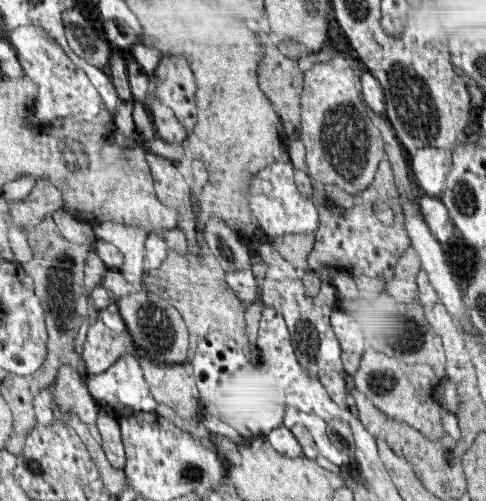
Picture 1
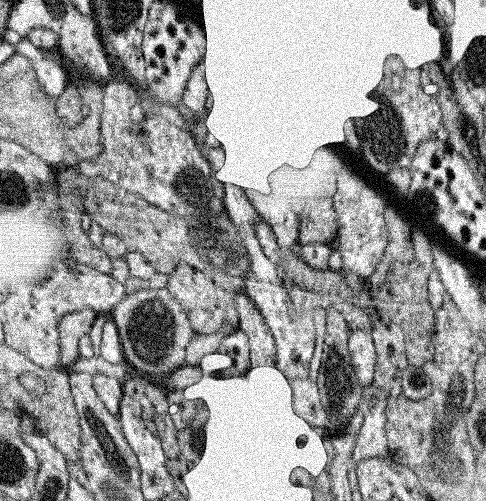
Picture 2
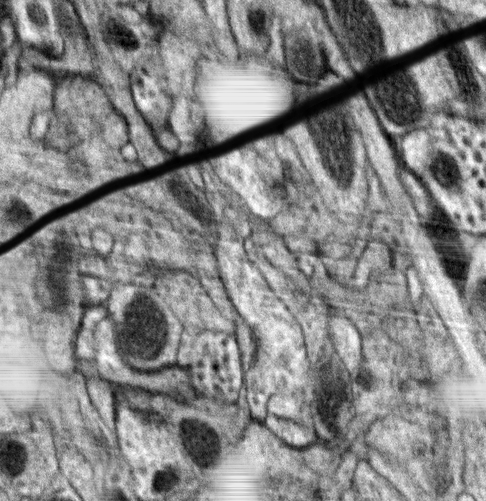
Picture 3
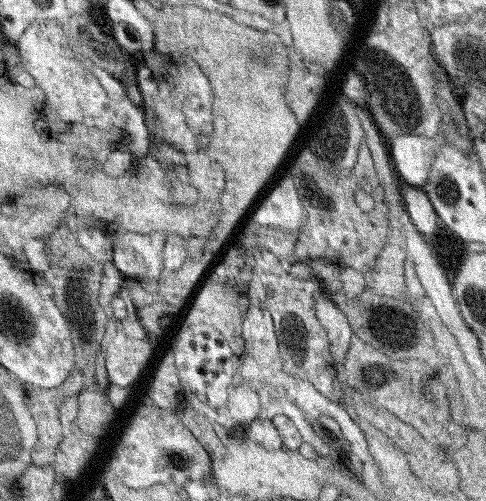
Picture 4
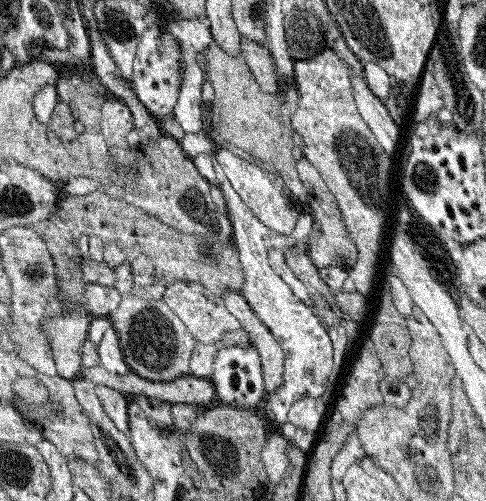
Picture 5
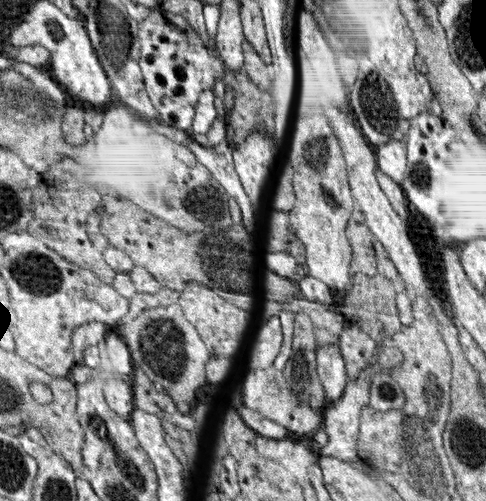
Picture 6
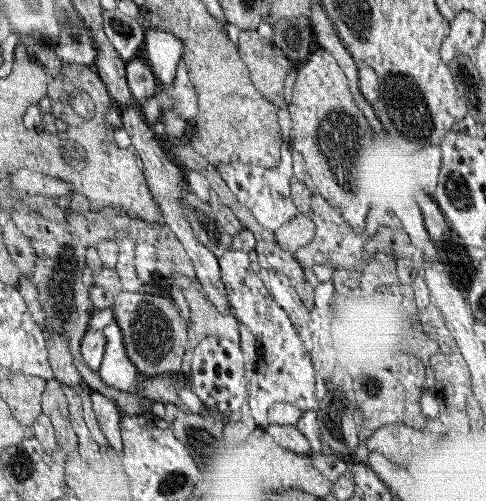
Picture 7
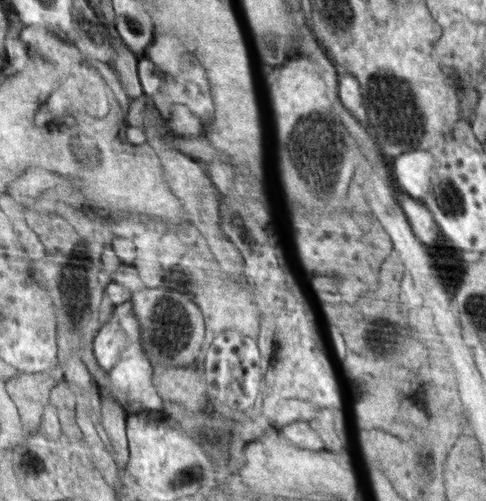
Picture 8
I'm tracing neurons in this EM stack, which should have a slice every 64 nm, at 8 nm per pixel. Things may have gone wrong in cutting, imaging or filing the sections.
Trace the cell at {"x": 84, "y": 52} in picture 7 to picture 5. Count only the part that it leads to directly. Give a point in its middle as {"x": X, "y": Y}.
{"x": 80, "y": 48}

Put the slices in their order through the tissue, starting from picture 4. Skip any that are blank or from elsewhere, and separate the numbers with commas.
4, 1, 8, 7, 3, 5, 2, 6

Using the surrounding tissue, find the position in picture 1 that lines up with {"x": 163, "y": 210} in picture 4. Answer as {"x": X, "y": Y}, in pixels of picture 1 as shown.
{"x": 149, "y": 202}

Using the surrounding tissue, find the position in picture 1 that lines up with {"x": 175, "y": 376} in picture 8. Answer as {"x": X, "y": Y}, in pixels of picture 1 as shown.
{"x": 164, "y": 379}

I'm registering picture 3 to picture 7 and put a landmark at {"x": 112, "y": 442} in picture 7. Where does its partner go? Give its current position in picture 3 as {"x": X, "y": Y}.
{"x": 108, "y": 434}

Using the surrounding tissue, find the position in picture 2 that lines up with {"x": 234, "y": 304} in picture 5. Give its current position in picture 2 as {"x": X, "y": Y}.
{"x": 229, "y": 288}

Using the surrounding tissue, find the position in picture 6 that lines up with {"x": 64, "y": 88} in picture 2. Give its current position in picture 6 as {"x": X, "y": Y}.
{"x": 62, "y": 105}

